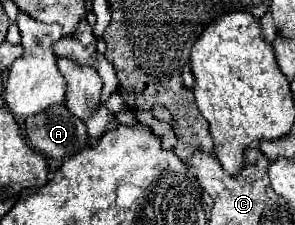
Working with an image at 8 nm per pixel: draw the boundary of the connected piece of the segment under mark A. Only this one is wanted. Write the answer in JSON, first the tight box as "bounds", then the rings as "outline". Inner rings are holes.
{"bounds":[26,106,88,160],"outline":[[[52,106],[36,118],[26,120],[30,146],[52,160],[64,160],[88,146],[84,120],[74,116],[66,106]]]}

